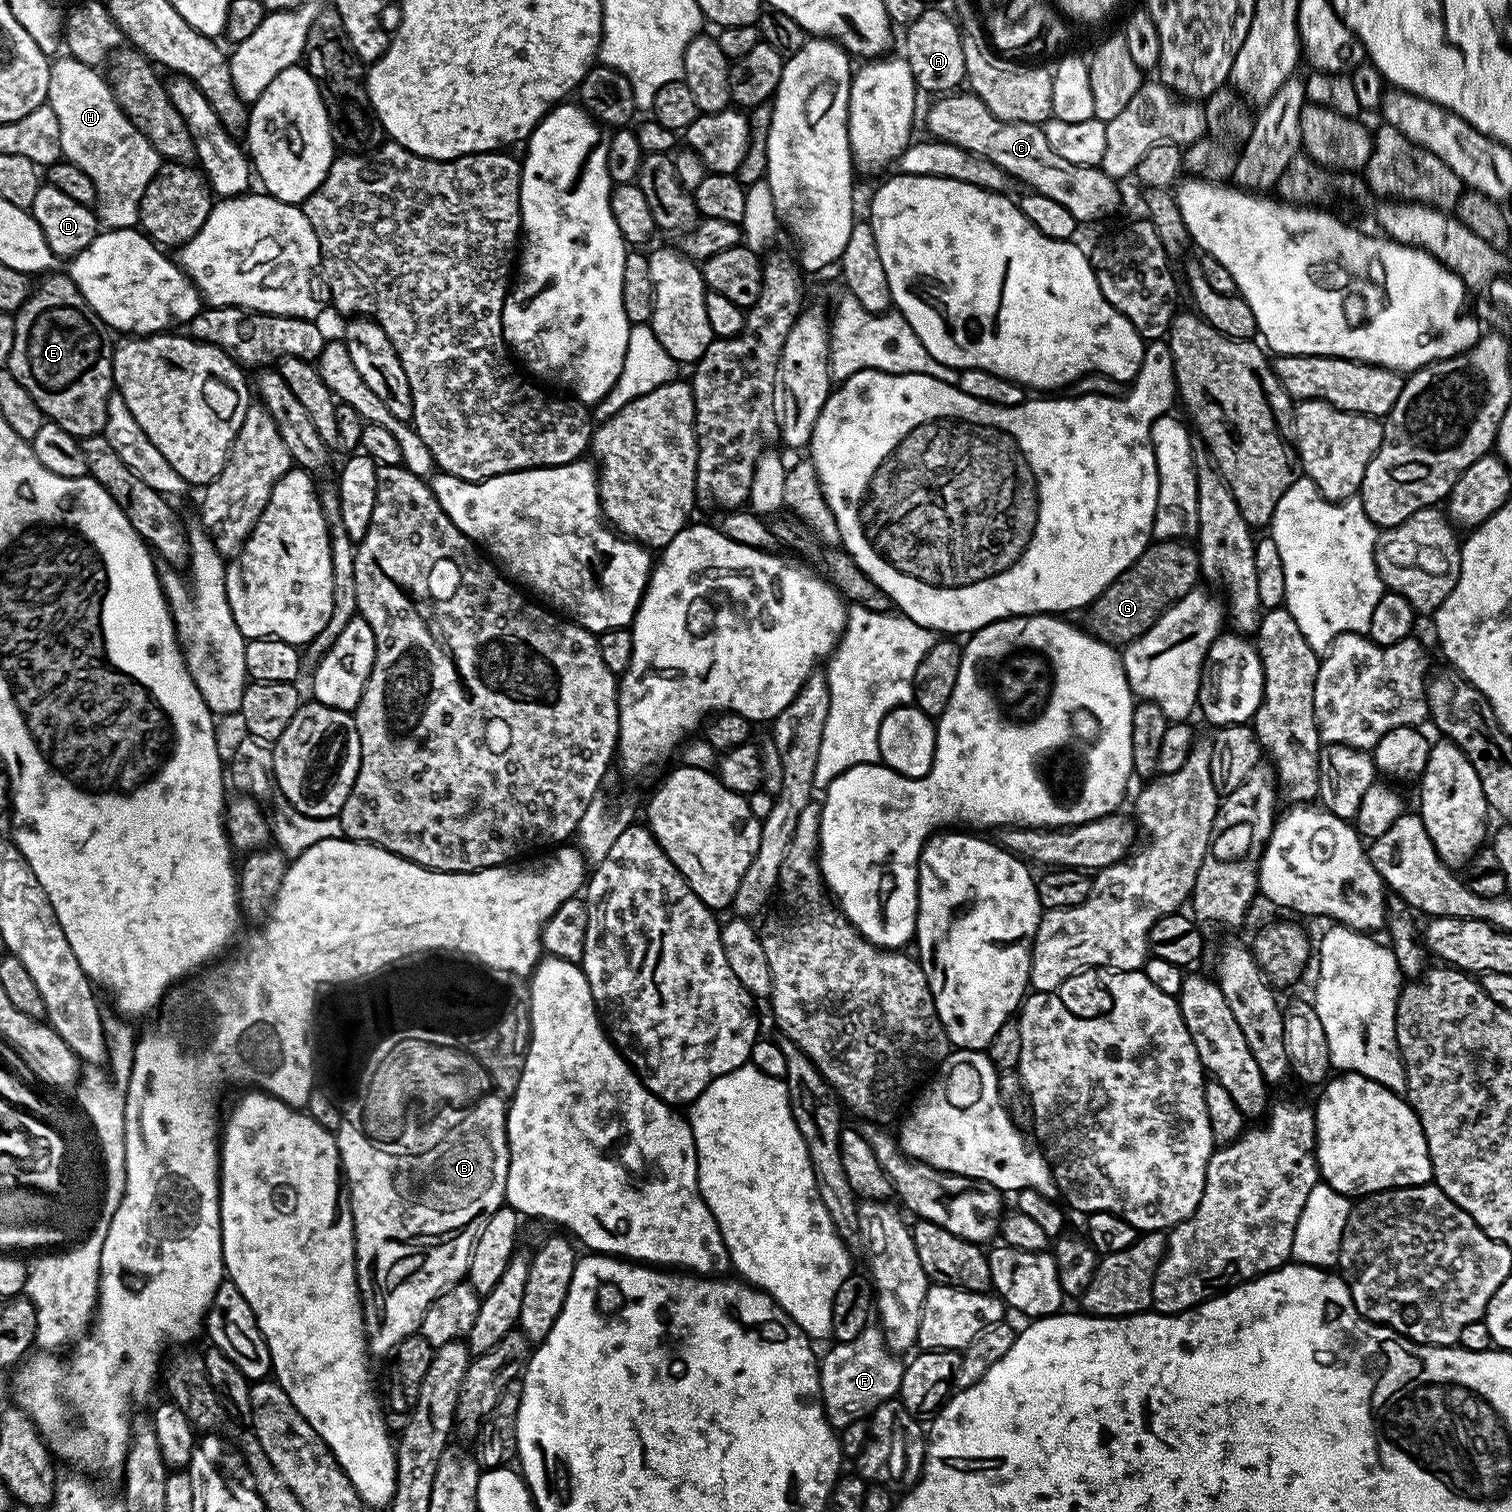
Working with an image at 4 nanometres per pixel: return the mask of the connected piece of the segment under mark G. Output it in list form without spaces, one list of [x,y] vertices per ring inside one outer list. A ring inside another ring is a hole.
[[[1161,540],[1149,544],[1148,549],[1098,599],[1088,605],[1082,621],[1088,635],[1095,636],[1103,644],[1123,646],[1146,634],[1146,630],[1150,630],[1150,626],[1158,622],[1162,613],[1172,604],[1177,604],[1187,592],[1193,591],[1197,587],[1196,579],[1198,581],[1201,579],[1200,553],[1190,545],[1191,543],[1183,540]]]

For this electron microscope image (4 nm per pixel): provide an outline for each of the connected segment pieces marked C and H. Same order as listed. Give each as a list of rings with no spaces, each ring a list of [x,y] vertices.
[[[944,94],[928,108],[928,113],[923,113],[922,124],[928,127],[927,135],[934,140],[941,140],[946,144],[953,144],[962,150],[966,150],[975,156],[984,156],[994,166],[998,166],[1013,181],[1021,180],[1025,189],[1046,194],[1046,198],[1054,198],[1061,206],[1066,206],[1070,214],[1078,222],[1084,220],[1100,220],[1103,216],[1108,216],[1111,212],[1116,212],[1120,208],[1120,187],[1115,180],[1111,180],[1099,166],[1094,168],[1083,168],[1074,166],[1074,162],[1066,162],[1066,158],[1061,158],[1059,154],[1054,154],[1050,150],[1050,142],[1046,142],[1046,134],[1039,124],[1027,124],[1026,122],[1010,122],[1009,120],[999,120],[996,115],[989,110],[978,97],[971,94]]]
[[[67,54],[51,61],[50,86],[46,101],[58,117],[60,127],[60,155],[63,159],[74,162],[78,170],[83,170],[94,181],[96,191],[96,219],[105,229],[136,228],[140,222],[140,203],[142,194],[146,194],[146,186],[160,169],[162,157],[146,137],[140,133],[124,113],[116,95],[112,93],[111,83],[103,75],[100,76],[91,64],[83,64]]]

